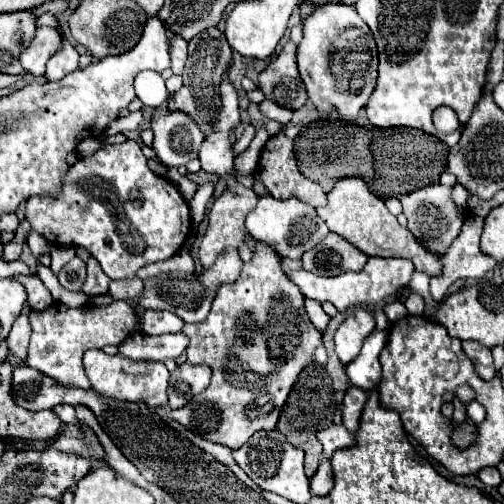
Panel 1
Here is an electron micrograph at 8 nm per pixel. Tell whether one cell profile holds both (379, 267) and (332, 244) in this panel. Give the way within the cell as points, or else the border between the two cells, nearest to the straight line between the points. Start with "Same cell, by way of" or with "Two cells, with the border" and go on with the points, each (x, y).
Two cells, with the border (303, 269), (317, 276), (339, 276), (339, 274), (344, 274), (348, 271), (360, 272), (367, 263), (368, 257)

